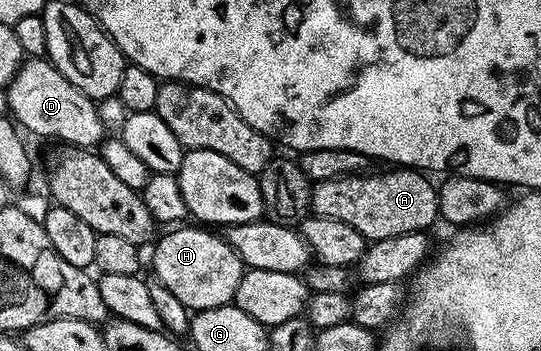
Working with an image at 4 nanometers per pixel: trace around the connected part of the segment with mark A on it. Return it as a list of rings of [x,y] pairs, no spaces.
[[[392,167],[389,170],[389,173],[365,171],[351,177],[315,182],[311,212],[318,217],[350,223],[350,227],[362,234],[368,243],[390,239],[394,235],[431,230],[440,212],[437,186],[431,185],[423,172],[411,167]]]

